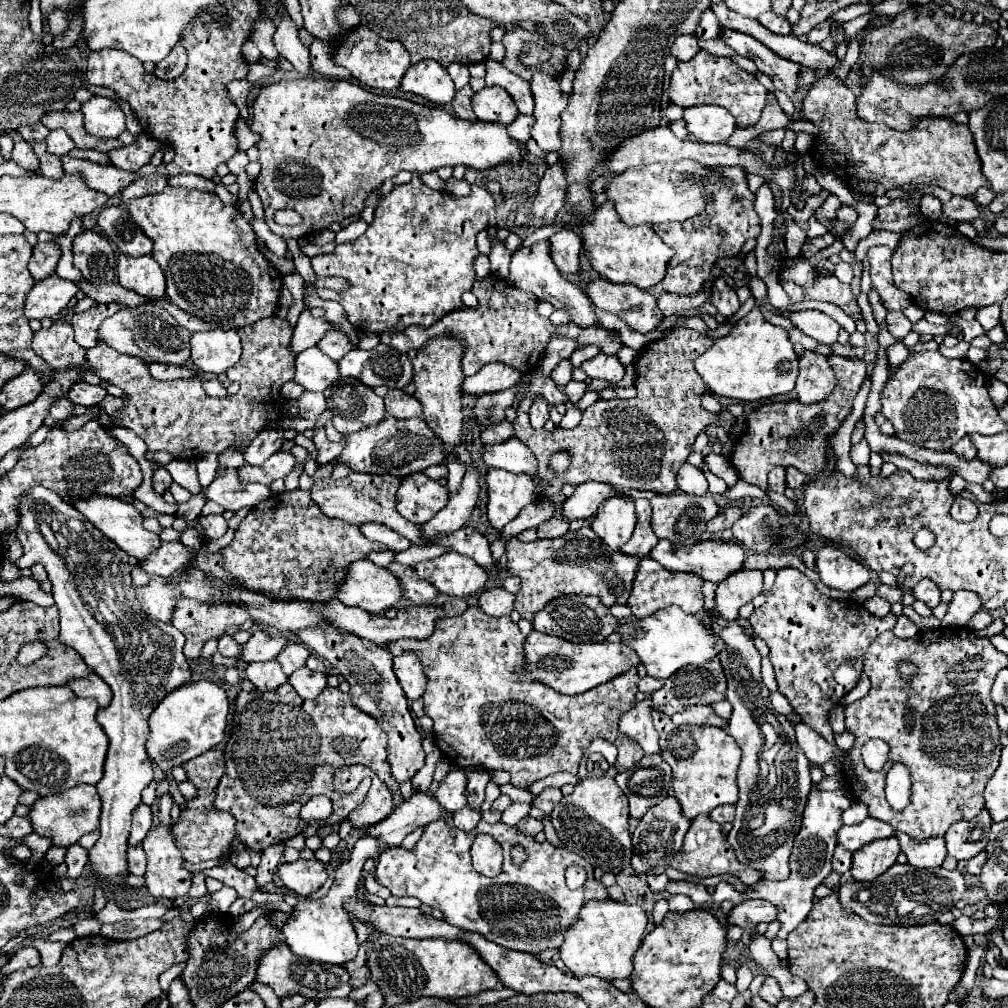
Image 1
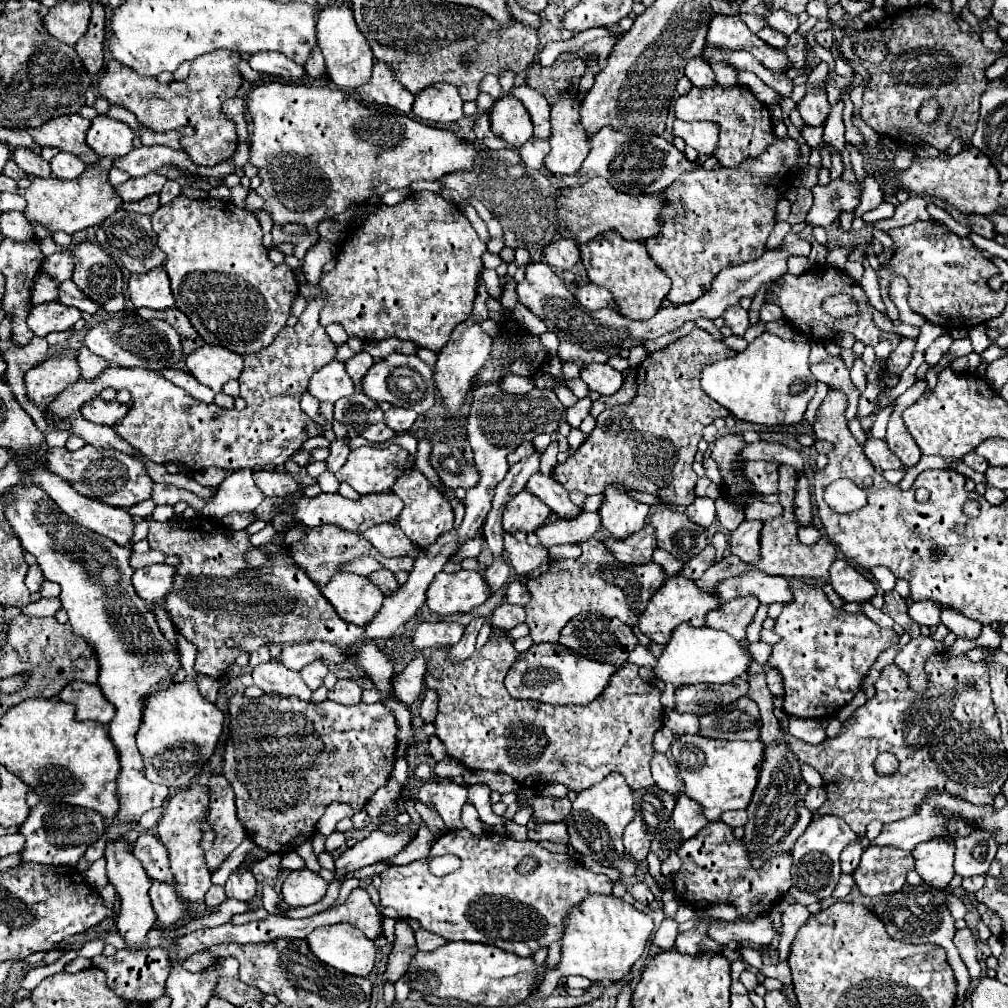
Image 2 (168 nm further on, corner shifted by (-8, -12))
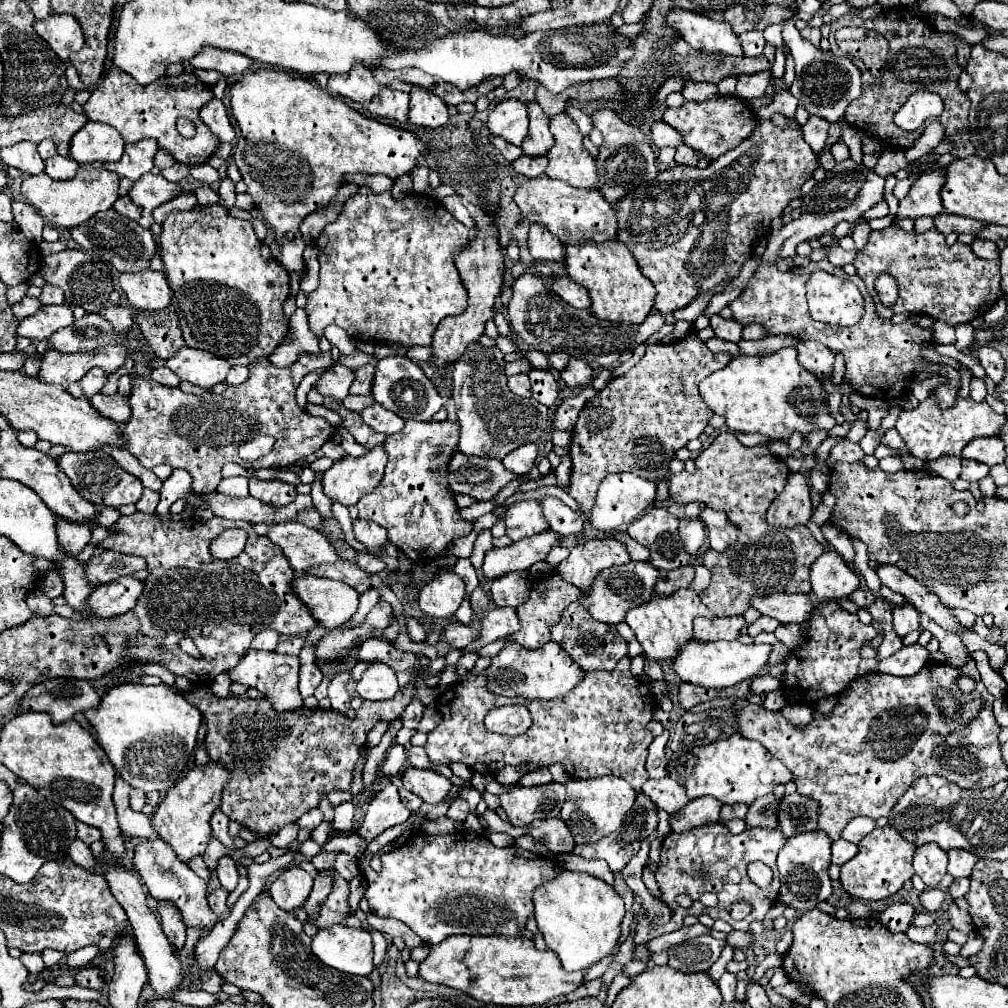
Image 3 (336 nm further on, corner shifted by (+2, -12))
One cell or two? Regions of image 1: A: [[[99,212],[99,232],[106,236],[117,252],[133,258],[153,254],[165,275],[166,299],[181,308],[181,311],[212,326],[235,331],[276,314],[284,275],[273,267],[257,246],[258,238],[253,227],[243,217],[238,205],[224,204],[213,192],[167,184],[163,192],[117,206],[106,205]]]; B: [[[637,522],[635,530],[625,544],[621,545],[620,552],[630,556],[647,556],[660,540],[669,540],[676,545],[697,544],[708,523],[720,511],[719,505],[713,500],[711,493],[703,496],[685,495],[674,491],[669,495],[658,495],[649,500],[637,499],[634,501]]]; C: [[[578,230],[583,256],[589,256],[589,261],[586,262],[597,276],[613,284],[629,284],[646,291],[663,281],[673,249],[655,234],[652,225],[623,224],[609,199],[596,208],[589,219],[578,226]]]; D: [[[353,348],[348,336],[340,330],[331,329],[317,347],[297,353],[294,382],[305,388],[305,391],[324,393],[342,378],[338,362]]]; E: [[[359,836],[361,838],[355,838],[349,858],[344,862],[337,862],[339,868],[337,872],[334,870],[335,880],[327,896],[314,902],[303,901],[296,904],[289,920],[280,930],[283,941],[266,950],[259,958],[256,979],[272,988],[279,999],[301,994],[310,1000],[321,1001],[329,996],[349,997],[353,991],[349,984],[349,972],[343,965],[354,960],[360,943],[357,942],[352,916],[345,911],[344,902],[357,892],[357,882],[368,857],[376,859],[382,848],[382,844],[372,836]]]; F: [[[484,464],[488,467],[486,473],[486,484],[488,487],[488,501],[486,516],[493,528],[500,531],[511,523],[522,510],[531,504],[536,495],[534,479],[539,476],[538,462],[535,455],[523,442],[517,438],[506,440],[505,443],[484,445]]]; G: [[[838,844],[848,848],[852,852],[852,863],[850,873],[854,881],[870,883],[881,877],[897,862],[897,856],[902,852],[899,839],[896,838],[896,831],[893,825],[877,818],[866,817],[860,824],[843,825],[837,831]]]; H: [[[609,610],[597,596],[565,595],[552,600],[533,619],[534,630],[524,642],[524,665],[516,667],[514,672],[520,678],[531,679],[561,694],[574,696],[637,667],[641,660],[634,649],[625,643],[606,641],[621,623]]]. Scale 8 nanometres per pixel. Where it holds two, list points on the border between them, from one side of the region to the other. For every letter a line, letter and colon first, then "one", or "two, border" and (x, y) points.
A: two, border (126, 203), (125, 206), (131, 219), (153, 242), (153, 253)
B: two, border (650, 501), (650, 525), (652, 531), (660, 538)
C: one
D: two, border (317, 347), (327, 354), (337, 362)
E: two, border (283, 941), (299, 956), (342, 965)
F: two, border (488, 468), (501, 468), (517, 474), (528, 474), (534, 478)
G: two, border (895, 836), (874, 839), (852, 853)
H: two, border (534, 630), (551, 633), (572, 642), (606, 641)

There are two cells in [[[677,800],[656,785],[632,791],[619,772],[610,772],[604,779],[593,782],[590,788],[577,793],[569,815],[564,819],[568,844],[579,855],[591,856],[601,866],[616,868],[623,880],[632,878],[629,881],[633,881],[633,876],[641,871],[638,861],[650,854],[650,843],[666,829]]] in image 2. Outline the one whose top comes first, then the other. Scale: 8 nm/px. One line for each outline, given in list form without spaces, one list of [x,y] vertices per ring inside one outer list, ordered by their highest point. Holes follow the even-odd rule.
[[[610,772],[604,779],[593,782],[590,788],[586,788],[586,790],[577,793],[577,797],[572,802],[569,815],[564,819],[569,838],[568,844],[573,846],[579,855],[591,856],[601,866],[616,868],[621,873],[623,880],[627,881],[625,878],[632,878],[629,881],[633,881],[635,880],[633,876],[637,873],[640,874],[641,870],[638,862],[625,855],[625,847],[623,844],[624,830],[631,820],[633,820],[633,817],[635,817],[634,791],[629,788],[626,780],[623,779],[623,776],[619,772]]]
[[[656,785],[634,791],[635,817],[623,833],[625,855],[638,862],[650,854],[650,843],[666,829],[677,800]]]

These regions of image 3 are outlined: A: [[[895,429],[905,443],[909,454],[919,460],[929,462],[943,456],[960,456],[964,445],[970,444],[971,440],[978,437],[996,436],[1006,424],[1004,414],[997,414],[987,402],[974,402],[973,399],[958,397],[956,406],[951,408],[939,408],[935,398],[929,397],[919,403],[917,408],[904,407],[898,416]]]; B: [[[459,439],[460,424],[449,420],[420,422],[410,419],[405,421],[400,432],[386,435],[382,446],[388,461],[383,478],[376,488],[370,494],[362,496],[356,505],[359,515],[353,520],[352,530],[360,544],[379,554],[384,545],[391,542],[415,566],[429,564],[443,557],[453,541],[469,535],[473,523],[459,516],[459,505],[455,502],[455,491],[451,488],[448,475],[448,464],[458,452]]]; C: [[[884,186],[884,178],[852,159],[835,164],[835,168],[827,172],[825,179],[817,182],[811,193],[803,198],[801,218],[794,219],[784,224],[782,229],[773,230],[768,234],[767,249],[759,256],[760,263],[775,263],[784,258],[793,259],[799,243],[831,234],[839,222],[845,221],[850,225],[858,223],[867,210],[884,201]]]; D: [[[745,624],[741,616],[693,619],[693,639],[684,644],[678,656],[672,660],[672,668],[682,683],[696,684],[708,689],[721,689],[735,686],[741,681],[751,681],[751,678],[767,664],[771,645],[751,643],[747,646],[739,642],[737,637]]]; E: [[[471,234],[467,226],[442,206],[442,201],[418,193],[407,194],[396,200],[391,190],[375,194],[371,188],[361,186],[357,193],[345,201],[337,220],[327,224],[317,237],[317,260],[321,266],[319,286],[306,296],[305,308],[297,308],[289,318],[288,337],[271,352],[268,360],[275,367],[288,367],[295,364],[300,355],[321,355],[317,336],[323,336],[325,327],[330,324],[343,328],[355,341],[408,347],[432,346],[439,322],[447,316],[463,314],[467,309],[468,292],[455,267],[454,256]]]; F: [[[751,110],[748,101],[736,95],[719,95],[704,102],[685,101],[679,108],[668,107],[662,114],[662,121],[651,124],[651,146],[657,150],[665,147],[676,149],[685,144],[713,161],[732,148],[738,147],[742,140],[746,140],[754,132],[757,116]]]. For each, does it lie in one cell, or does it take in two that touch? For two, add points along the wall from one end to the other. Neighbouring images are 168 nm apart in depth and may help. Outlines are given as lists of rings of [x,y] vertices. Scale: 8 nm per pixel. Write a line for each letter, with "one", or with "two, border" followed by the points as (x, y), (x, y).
A: one
B: two, border (358, 518), (369, 519), (378, 523), (385, 530), (388, 541)
C: one
D: two, border (693, 639), (701, 642), (721, 639), (736, 640)
E: two, border (304, 309), (308, 327), (317, 335)
F: two, border (662, 121), (668, 123), (678, 133), (684, 143)

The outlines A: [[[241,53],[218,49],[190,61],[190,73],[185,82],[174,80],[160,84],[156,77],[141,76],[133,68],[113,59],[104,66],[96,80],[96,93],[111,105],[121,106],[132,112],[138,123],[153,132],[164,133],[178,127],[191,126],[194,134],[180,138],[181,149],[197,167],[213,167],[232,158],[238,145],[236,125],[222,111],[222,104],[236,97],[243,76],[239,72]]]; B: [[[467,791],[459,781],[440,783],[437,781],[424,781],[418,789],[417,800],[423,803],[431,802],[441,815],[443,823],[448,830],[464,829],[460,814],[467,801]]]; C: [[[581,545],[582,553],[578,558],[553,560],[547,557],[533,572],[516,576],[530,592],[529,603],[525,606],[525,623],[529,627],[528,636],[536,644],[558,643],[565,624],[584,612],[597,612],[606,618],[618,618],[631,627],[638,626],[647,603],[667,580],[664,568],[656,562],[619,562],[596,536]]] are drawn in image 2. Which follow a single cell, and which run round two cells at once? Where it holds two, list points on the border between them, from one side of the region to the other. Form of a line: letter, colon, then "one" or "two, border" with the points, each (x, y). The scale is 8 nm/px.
A: one
B: one
C: one

